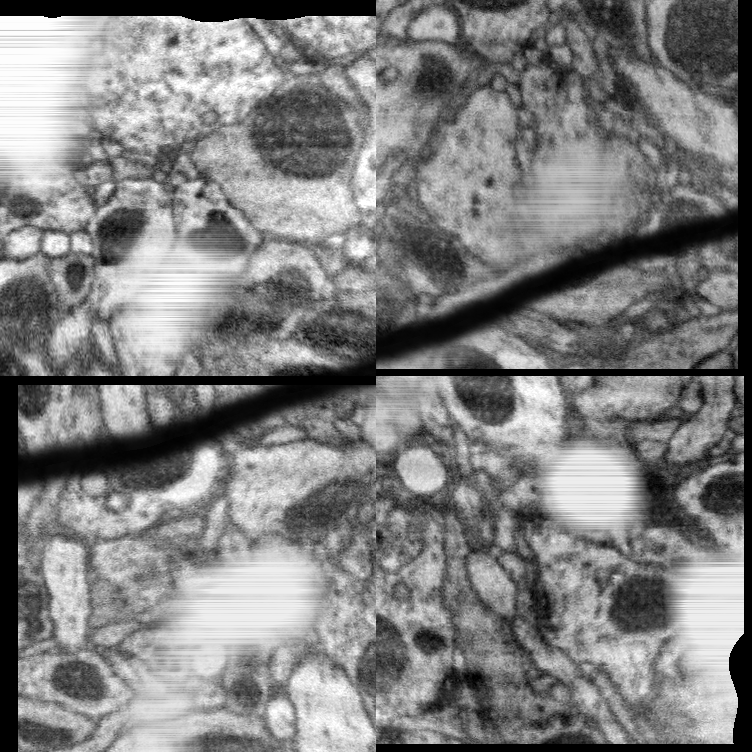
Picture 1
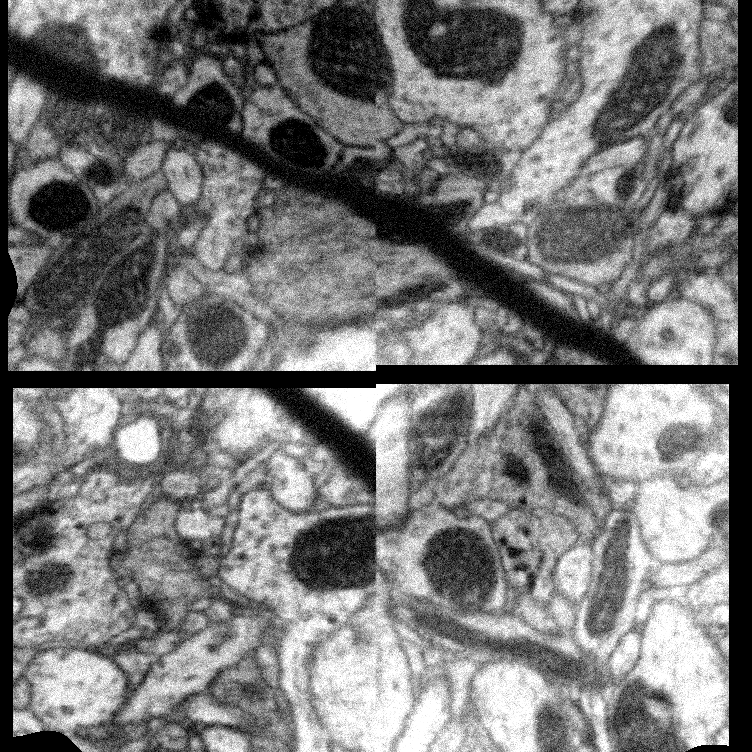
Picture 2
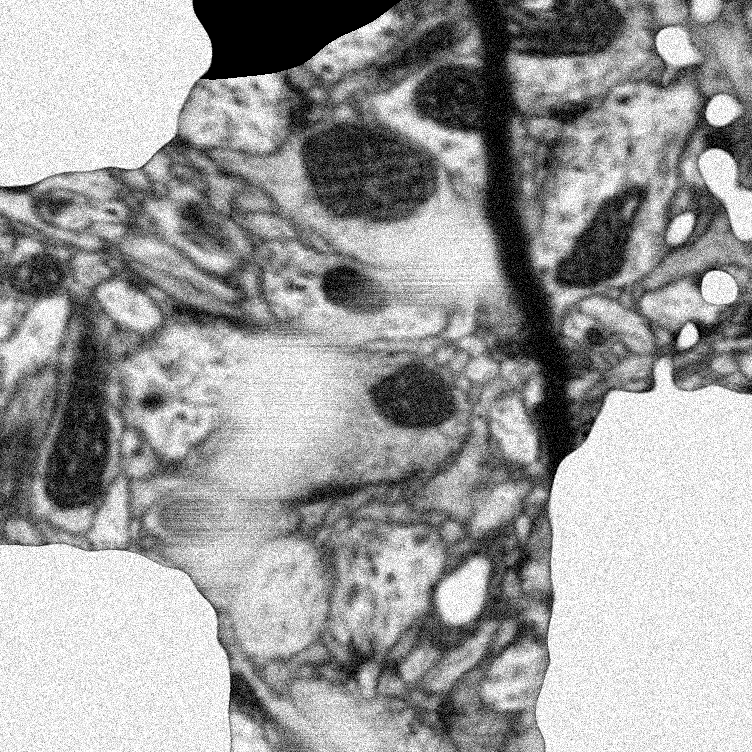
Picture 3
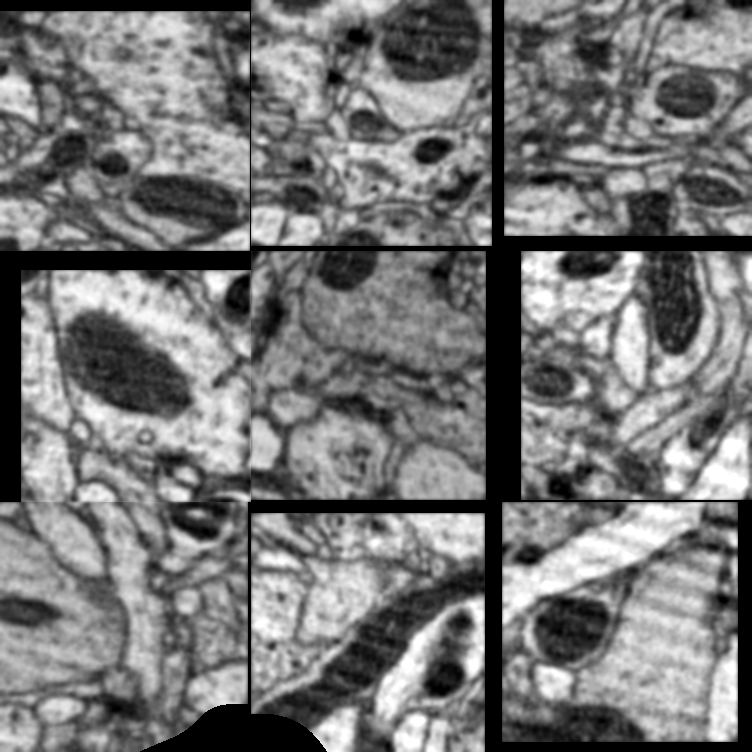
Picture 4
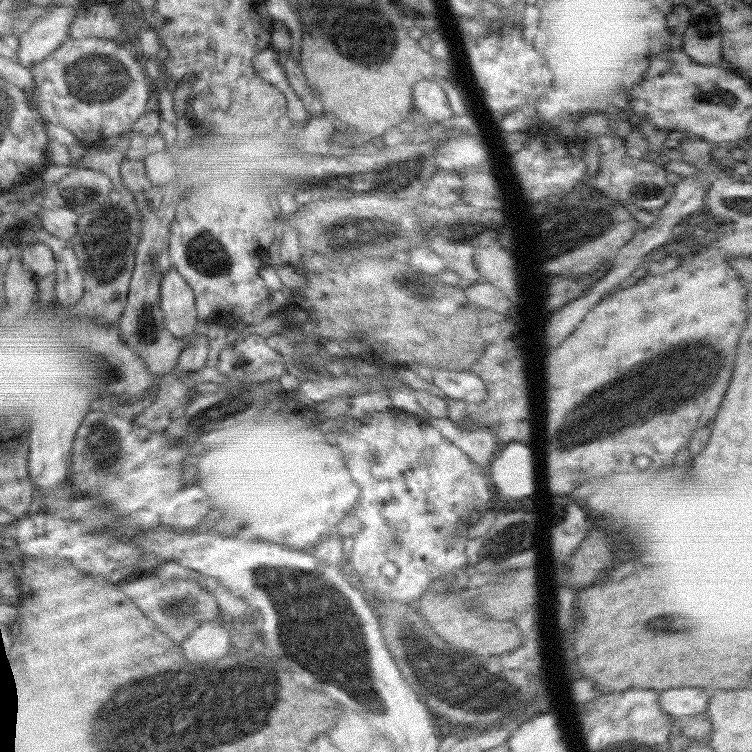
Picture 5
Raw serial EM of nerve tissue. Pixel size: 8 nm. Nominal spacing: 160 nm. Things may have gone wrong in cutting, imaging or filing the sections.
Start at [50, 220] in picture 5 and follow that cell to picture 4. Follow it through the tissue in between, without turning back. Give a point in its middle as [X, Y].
[744, 226]

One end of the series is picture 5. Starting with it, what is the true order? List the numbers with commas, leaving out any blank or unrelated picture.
5, 4, 3, 2, 1

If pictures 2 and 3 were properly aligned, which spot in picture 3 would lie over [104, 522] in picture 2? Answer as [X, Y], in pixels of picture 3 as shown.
[432, 687]

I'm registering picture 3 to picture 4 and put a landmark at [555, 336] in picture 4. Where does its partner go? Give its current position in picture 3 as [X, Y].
[184, 469]

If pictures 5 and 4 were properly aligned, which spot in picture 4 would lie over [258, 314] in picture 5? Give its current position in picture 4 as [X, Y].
[475, 321]

